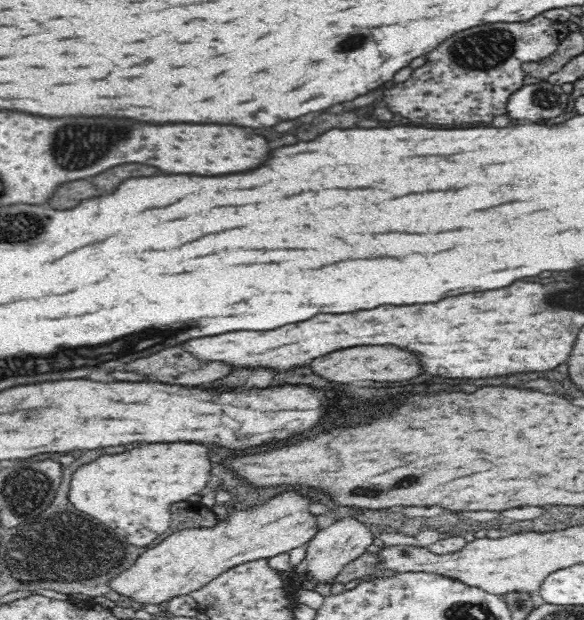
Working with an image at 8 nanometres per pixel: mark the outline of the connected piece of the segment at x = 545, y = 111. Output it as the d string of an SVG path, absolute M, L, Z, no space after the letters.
M548 80L537 84L522 85L514 94L509 96L507 102L508 116L510 118L520 118L520 120L548 120L554 116L560 116L562 110L567 105L568 97L566 92L562 91L560 85L552 85Z

